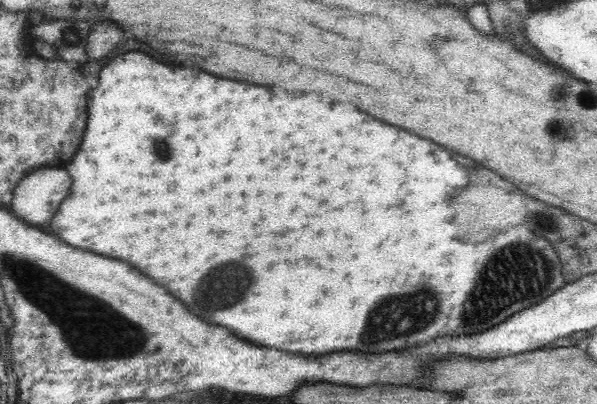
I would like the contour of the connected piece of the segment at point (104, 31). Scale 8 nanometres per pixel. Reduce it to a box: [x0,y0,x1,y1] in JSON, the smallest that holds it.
[85,23,122,60]

